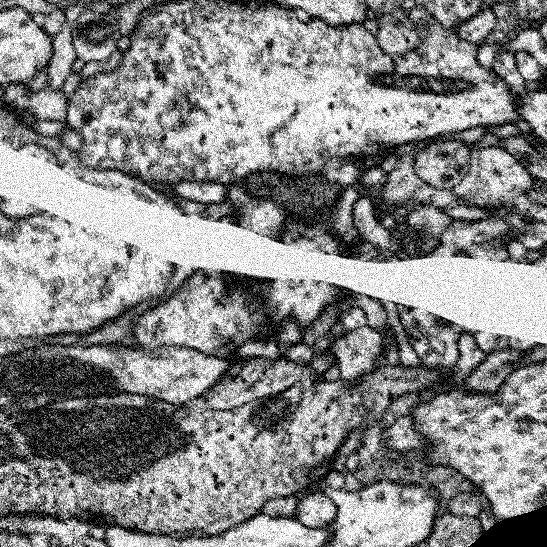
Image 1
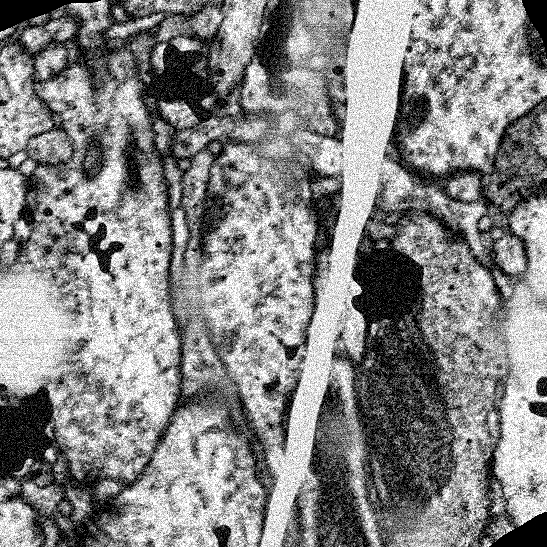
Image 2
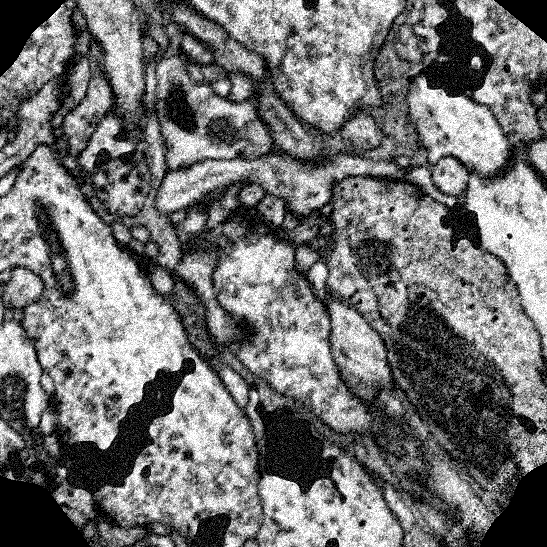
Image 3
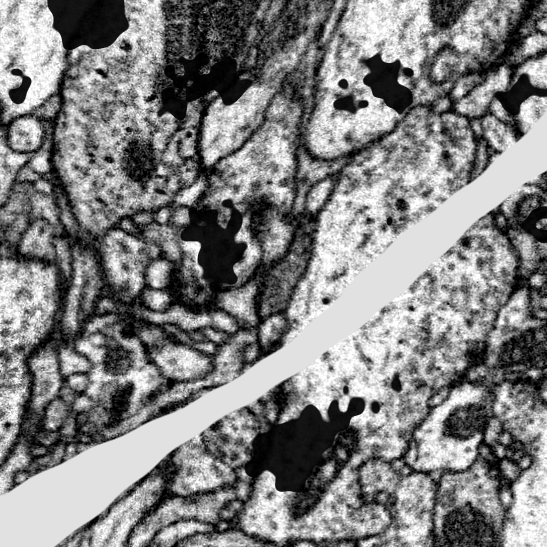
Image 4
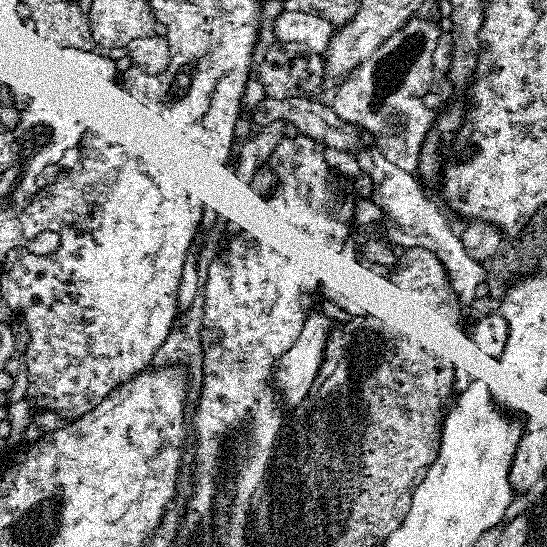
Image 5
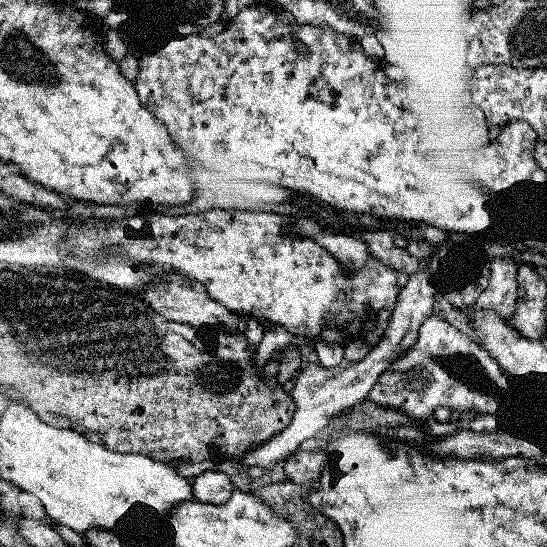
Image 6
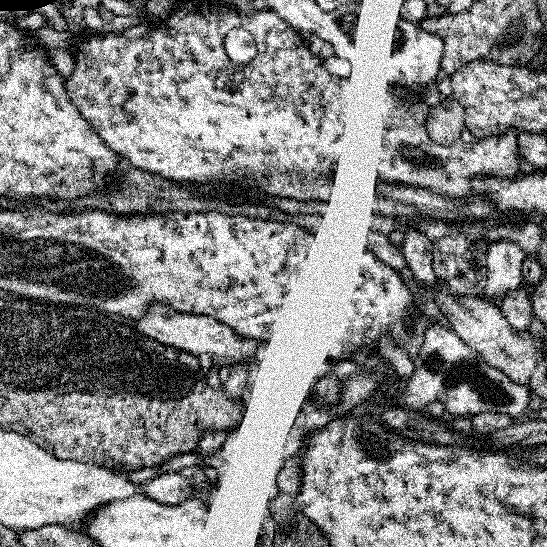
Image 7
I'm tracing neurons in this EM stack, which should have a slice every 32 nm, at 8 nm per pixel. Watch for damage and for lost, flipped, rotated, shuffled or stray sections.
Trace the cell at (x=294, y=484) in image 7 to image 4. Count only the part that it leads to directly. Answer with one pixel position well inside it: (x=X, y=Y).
(x=37, y=243)

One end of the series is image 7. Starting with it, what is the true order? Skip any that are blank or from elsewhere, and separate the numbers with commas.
7, 2, 5, 6, 3, 4, 1

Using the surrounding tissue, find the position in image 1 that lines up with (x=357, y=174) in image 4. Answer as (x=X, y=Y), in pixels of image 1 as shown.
(x=171, y=172)

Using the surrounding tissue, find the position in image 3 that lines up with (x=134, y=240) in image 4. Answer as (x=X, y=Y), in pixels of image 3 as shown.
(x=308, y=210)

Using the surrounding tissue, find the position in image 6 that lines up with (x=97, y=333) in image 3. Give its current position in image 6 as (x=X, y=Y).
(x=388, y=143)

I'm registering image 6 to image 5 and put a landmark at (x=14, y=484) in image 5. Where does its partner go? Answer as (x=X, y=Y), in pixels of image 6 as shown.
(x=63, y=31)

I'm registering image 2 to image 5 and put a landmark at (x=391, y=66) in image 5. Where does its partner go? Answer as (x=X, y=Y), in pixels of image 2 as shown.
(x=270, y=47)

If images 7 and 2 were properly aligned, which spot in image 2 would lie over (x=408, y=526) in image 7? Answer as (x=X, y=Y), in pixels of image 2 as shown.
(x=475, y=53)

